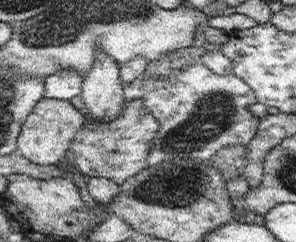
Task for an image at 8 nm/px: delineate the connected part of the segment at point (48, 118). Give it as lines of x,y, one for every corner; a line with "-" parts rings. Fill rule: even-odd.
42,96
41,100
35,104
35,108
27,115
23,123
16,142
16,148
27,160
31,160
33,164
43,166
60,164
64,160
64,156
66,156
67,150
69,150
69,146
73,142
73,138
77,136
77,132
85,124
85,119
85,113
75,108
69,100
45,98

